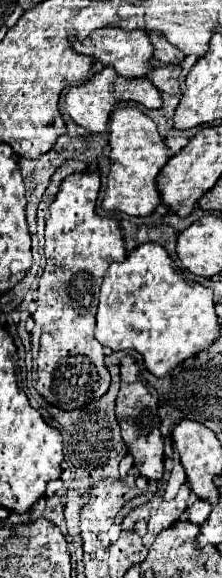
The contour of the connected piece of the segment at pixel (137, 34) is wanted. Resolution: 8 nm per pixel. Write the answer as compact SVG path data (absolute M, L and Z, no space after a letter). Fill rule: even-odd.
M119 27L101 28L94 31L87 41L83 41L83 43L75 41L73 49L77 53L85 53L85 55L93 57L95 61L101 61L103 65L113 65L115 71L123 77L145 77L149 73L149 69L153 69L153 65L149 63L153 59L153 45L151 45L147 31L143 31L143 29L125 31Z

